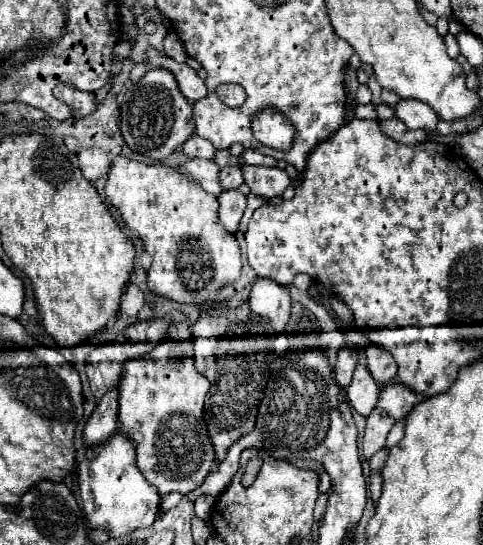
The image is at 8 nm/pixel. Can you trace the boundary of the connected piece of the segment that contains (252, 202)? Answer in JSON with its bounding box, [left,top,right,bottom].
[239,193,267,231]

